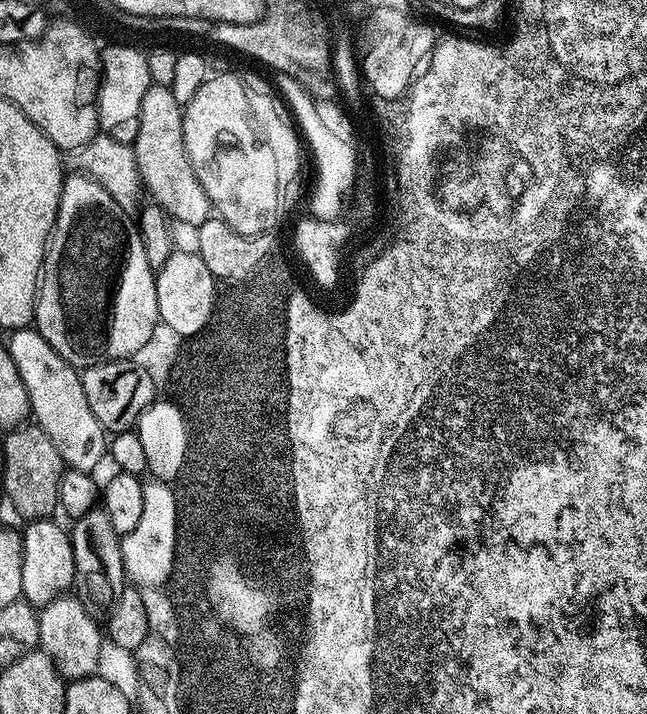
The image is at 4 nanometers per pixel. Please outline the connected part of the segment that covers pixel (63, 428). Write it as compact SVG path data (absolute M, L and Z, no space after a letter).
M35 327L15 329L9 336L12 337L6 341L6 347L26 386L28 407L35 423L49 436L49 441L57 448L69 469L77 472L96 470L100 459L106 456L106 433L98 418L94 418L90 402L86 402L86 390L82 390L80 372L66 363Z

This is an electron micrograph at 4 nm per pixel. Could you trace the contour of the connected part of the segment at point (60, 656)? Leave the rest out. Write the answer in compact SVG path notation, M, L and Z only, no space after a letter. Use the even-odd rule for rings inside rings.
M61 598L52 600L39 609L40 642L39 647L52 660L53 667L65 681L82 680L85 676L97 675L99 646L102 641L102 628L84 609L79 599Z

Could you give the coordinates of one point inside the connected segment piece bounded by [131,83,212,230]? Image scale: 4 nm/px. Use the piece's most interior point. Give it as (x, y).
(164, 169)

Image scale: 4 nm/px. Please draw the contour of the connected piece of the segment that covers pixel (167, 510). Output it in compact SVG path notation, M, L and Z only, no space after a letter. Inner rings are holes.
M167 483L144 484L142 518L132 532L123 533L120 550L127 579L133 585L159 588L166 584L169 561L176 558L176 494Z

